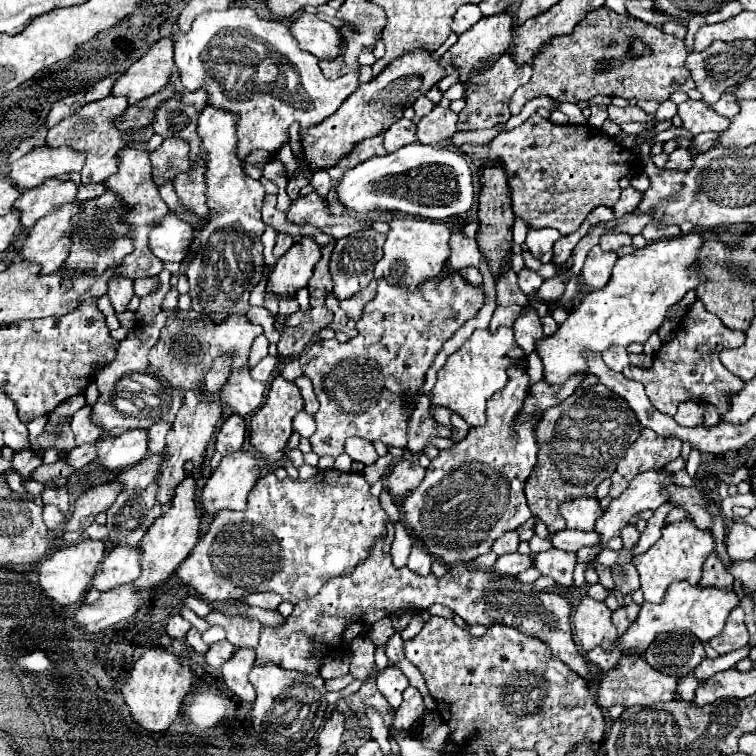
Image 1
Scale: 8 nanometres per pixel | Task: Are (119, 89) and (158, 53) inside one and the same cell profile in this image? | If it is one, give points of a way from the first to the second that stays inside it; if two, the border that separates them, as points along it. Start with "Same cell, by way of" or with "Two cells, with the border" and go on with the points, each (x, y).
Same cell, by way of (145, 78)

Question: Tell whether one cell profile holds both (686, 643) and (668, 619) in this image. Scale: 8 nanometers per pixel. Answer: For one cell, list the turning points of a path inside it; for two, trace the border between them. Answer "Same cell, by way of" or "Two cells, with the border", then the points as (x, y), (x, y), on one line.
Two cells, with the border (644, 658), (645, 652), (653, 643), (653, 640), (656, 640), (657, 636), (664, 633), (690, 632), (698, 636), (699, 640), (703, 643)

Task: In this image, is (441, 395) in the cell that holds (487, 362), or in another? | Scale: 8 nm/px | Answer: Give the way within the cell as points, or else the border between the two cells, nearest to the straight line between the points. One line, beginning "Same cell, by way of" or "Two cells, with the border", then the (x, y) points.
Same cell, by way of (464, 377)

